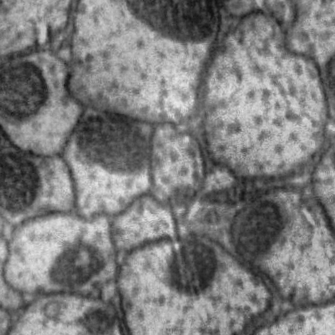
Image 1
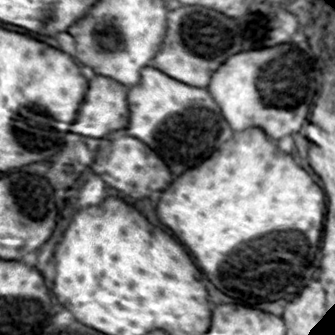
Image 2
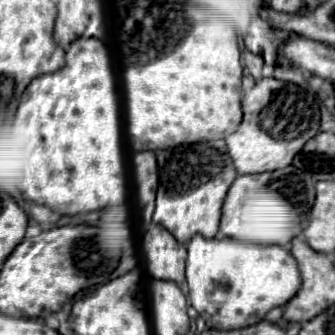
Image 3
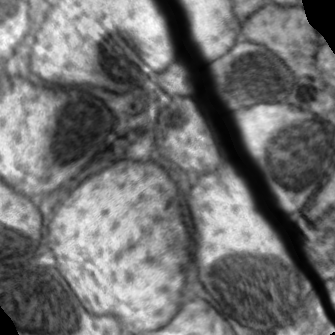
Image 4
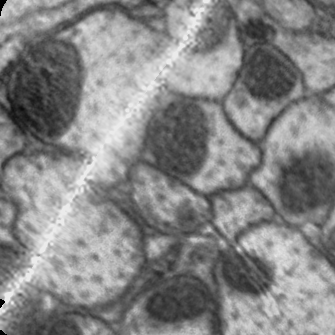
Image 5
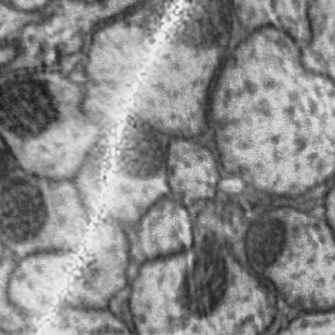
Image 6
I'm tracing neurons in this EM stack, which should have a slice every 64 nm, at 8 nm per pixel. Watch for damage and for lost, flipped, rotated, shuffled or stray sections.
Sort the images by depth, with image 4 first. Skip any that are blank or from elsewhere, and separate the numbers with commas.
4, 5, 1, 2, 6, 3

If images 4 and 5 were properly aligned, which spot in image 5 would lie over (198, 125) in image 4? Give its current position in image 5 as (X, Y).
(179, 189)

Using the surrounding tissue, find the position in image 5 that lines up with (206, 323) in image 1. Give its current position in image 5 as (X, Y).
(282, 321)

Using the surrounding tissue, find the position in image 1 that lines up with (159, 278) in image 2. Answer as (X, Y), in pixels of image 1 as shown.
(245, 77)

